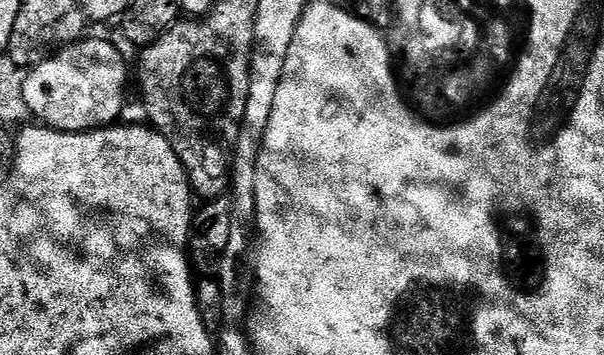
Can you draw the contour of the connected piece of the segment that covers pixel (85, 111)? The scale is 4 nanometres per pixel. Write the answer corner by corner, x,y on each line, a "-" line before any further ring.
88,37
31,68
25,77
24,97
29,112
43,126
69,133
97,131
119,120
127,87
128,67
119,49
104,39

